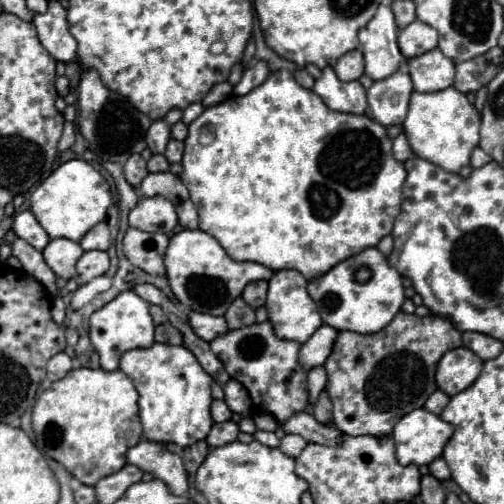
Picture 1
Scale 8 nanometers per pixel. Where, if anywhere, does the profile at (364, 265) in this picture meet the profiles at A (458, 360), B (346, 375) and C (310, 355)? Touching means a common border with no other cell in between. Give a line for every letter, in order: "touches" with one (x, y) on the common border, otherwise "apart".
A: apart
B: touches (371, 332)
C: touches (332, 326)

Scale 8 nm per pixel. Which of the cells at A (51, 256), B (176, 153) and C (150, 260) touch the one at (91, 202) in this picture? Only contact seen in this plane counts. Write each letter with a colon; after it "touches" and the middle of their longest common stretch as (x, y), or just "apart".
A: touches (65, 238)
B: apart
C: apart

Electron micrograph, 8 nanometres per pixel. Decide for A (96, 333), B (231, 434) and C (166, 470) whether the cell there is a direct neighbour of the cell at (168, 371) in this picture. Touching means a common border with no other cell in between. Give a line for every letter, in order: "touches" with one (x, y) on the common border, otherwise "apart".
A: touches (133, 348)
B: touches (209, 430)
C: touches (153, 440)

